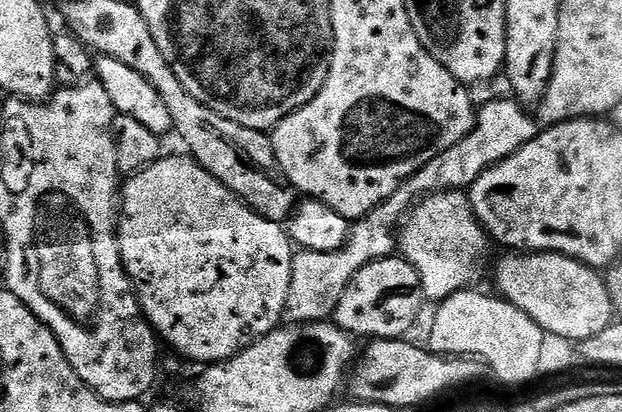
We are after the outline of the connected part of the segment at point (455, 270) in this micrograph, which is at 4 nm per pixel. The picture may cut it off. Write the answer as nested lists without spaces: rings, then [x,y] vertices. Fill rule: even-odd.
[[[460,190],[446,192],[434,192],[431,196],[424,197],[413,207],[403,221],[398,232],[398,252],[405,260],[418,270],[418,278],[422,282],[425,301],[441,302],[450,298],[456,291],[471,289],[479,285],[480,275],[488,264],[488,244],[490,237],[484,231],[484,227],[478,222],[478,218],[472,209],[472,203],[467,195]]]

